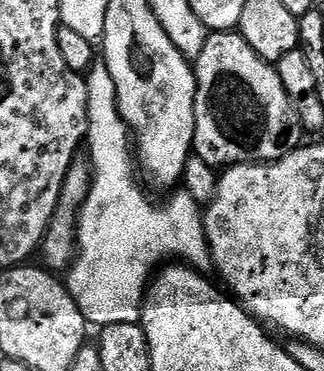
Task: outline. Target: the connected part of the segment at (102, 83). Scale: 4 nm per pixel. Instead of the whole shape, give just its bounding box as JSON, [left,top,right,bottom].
[66,63,213,327]

